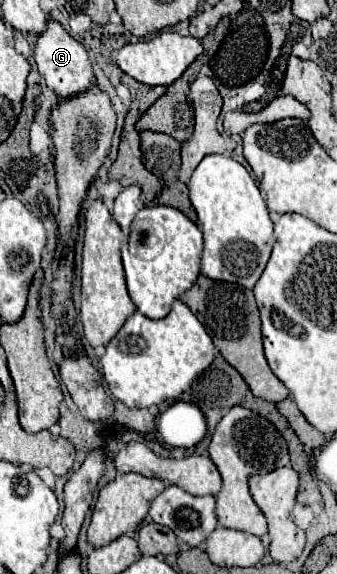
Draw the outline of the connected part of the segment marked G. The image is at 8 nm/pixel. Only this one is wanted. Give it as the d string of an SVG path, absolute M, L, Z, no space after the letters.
M48 20L46 30L38 34L36 48L34 48L34 60L36 60L40 74L44 76L46 84L48 84L48 88L54 90L60 98L68 98L68 96L74 96L74 94L90 88L90 84L94 80L92 64L90 64L86 48L80 42L76 42L62 28L62 24L58 20Z

